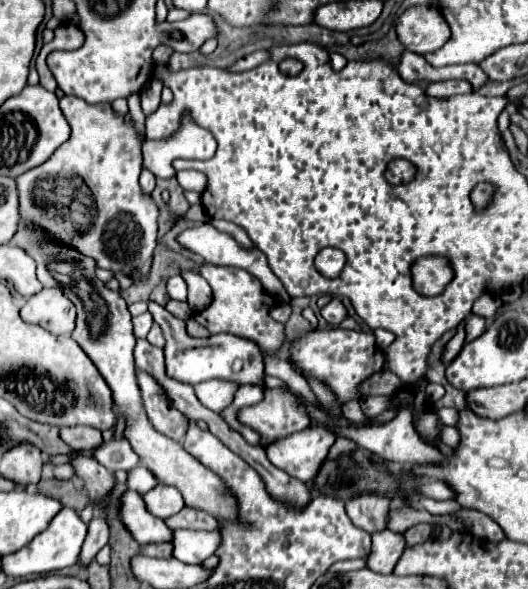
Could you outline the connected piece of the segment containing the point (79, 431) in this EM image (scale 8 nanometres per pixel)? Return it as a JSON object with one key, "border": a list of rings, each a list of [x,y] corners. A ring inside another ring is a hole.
{"border":[[[74,426],[60,430],[62,440],[70,444],[74,450],[92,450],[102,442],[102,430],[92,426]]]}

